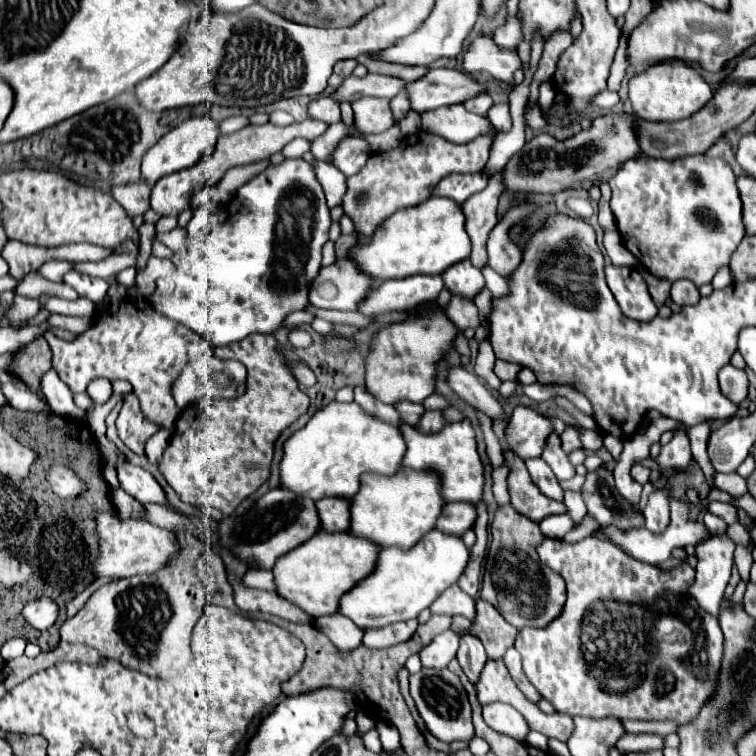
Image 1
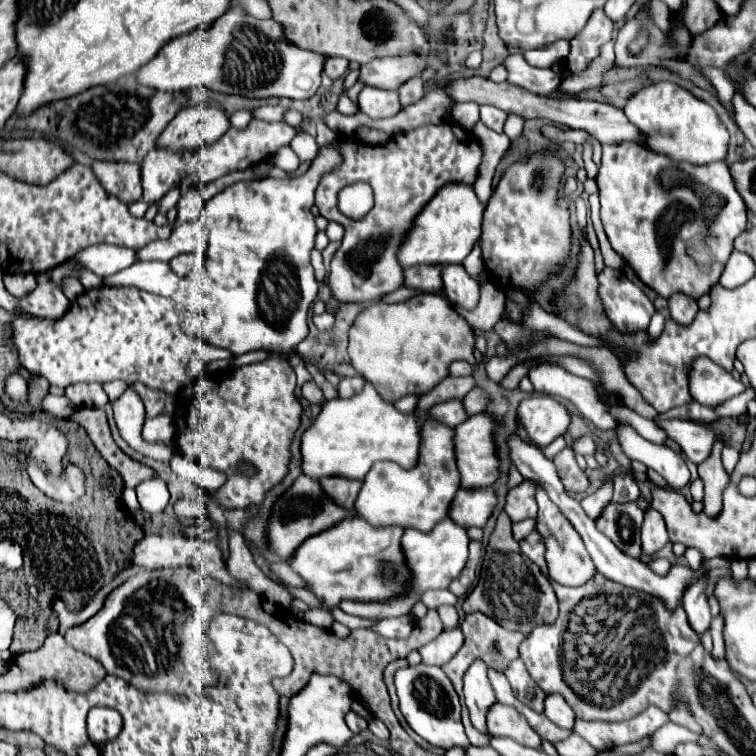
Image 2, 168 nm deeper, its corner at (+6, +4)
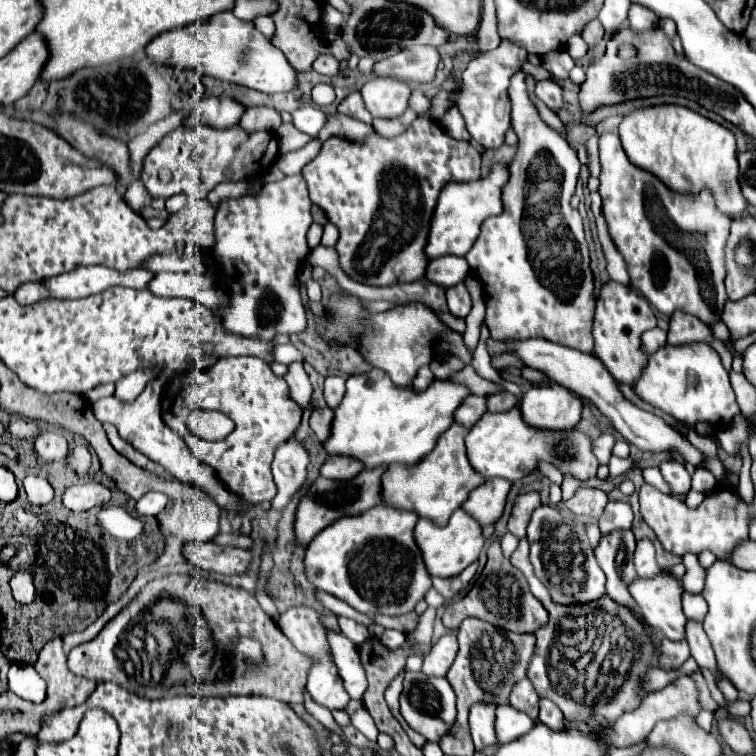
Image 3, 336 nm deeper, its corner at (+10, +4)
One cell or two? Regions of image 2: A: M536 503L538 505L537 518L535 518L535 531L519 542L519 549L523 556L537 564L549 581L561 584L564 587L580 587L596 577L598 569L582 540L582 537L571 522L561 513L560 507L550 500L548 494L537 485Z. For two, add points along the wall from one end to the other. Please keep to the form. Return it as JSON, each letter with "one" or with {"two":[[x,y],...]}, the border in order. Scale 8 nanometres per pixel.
{"A":{"two":[[534,531],[543,541],[547,574]]}}

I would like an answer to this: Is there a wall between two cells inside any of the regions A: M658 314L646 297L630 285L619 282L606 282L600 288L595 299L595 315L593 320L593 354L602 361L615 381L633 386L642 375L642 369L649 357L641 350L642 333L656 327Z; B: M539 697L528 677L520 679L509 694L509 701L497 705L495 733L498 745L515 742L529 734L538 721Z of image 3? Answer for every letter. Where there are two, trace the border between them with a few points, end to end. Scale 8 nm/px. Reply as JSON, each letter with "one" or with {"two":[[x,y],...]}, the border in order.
{"A":"one","B":{"two":[[507,702],[521,709],[536,721]]}}

